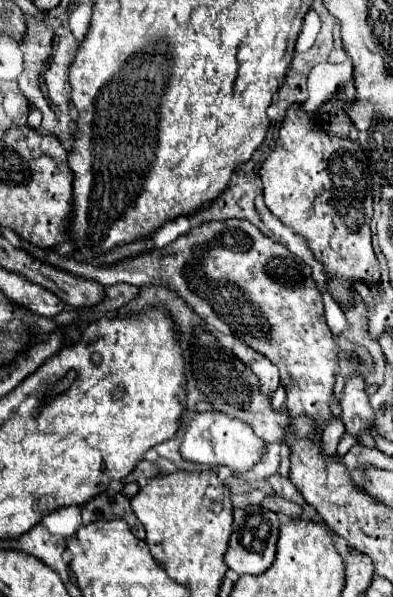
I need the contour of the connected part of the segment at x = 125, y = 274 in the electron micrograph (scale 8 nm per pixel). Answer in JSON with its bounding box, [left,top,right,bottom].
[21,219,337,429]

